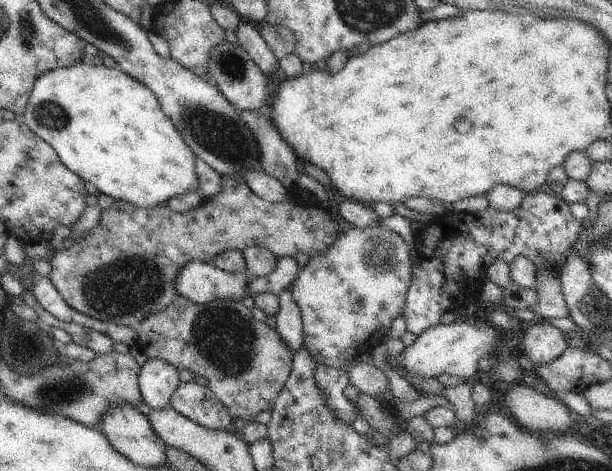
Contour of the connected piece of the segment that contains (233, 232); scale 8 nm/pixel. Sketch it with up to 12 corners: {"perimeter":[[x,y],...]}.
{"perimeter":[[241,173],[188,211],[116,200],[47,277],[81,314],[136,330],[188,262],[312,257],[322,206]]}

